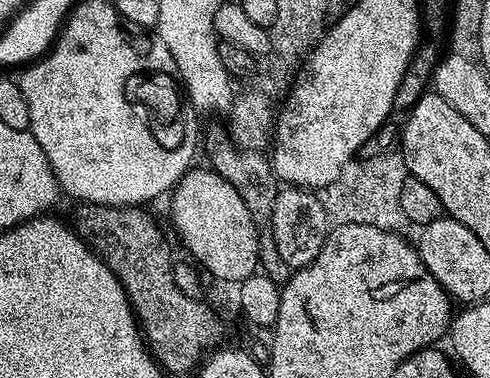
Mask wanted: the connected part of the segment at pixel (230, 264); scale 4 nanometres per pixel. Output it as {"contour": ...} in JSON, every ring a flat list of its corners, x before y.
{"contour":[[211,167,203,168,189,169,172,190,172,225,193,257,189,258,209,278,212,276,217,282,242,283,257,272,260,264,254,222,250,220,250,211,246,211,246,203,242,203,238,191,234,191,234,187]]}

